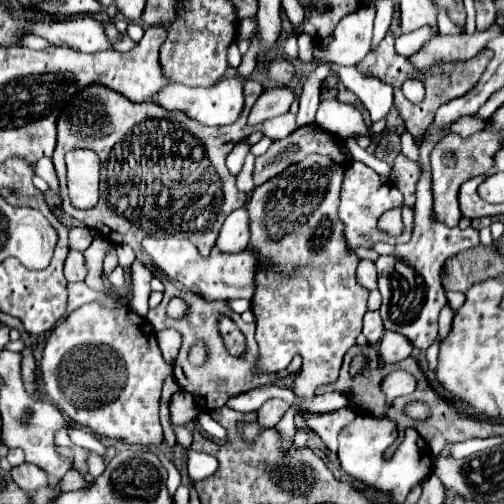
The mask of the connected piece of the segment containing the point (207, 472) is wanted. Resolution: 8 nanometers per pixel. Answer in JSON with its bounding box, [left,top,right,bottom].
[188,449,218,481]

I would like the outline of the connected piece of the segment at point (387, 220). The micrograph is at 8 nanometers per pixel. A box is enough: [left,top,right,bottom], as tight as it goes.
[378,209,403,237]

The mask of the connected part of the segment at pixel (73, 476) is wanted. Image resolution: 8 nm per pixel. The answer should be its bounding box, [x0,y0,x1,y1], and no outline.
[60,470,88,492]

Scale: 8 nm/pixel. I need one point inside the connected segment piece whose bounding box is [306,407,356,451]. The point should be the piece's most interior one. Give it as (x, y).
(328, 426)

